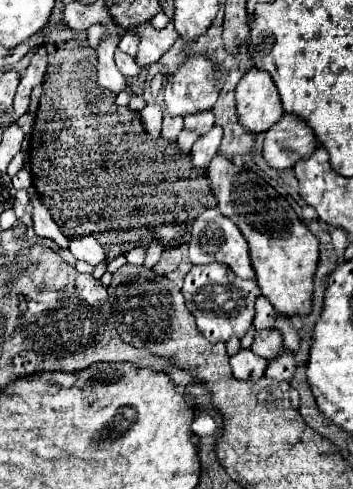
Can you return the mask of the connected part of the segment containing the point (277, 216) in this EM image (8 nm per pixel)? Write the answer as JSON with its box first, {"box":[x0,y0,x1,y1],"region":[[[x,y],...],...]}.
{"box":[207,154,319,316],"region":[[[217,154],[207,168],[207,180],[209,180],[209,186],[215,194],[215,198],[217,198],[217,210],[223,212],[223,216],[231,218],[239,226],[239,230],[243,232],[245,240],[249,242],[249,256],[251,256],[251,264],[255,268],[255,276],[257,276],[257,284],[261,288],[261,294],[273,304],[273,308],[279,314],[285,314],[285,316],[307,314],[311,308],[311,290],[313,290],[311,280],[315,274],[317,260],[319,260],[317,238],[297,218],[297,214],[289,206],[289,202],[273,186],[269,186],[263,178],[259,178],[255,170],[235,166],[229,158]]]}

